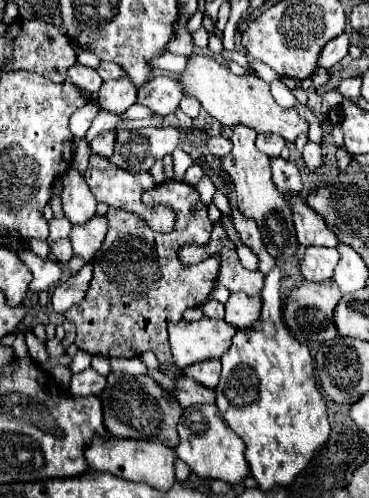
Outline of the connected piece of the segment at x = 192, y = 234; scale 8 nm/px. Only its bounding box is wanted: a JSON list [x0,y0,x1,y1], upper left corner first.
[64,180,218,362]

